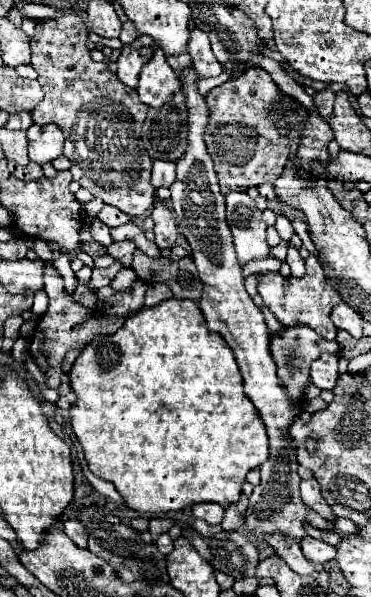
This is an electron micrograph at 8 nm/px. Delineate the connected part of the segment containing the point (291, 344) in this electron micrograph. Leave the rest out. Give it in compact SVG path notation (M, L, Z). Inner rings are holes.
M297 324L297 326L285 328L283 332L271 334L269 348L271 348L271 354L273 354L273 362L277 366L279 382L281 382L281 386L285 386L285 390L289 390L289 400L291 402L299 402L305 386L309 384L309 366L311 366L311 362L317 360L323 352L339 352L337 342L329 342L329 340L321 338L309 326L303 326L303 324Z

